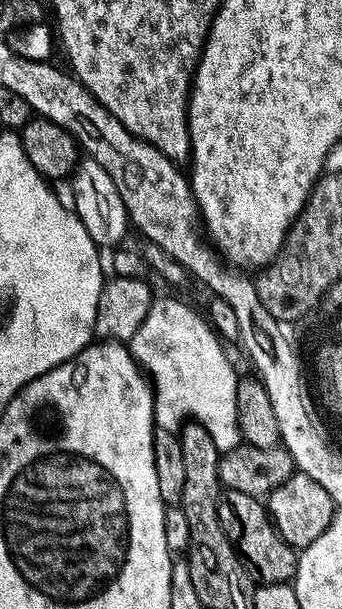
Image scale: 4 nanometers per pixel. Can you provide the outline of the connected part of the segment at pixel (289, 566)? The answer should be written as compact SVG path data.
M224 489L218 503L218 523L226 531L226 539L235 547L244 565L244 572L260 585L282 585L296 576L297 550L282 539L282 535L272 524L265 502L259 497L251 497L242 491Z

